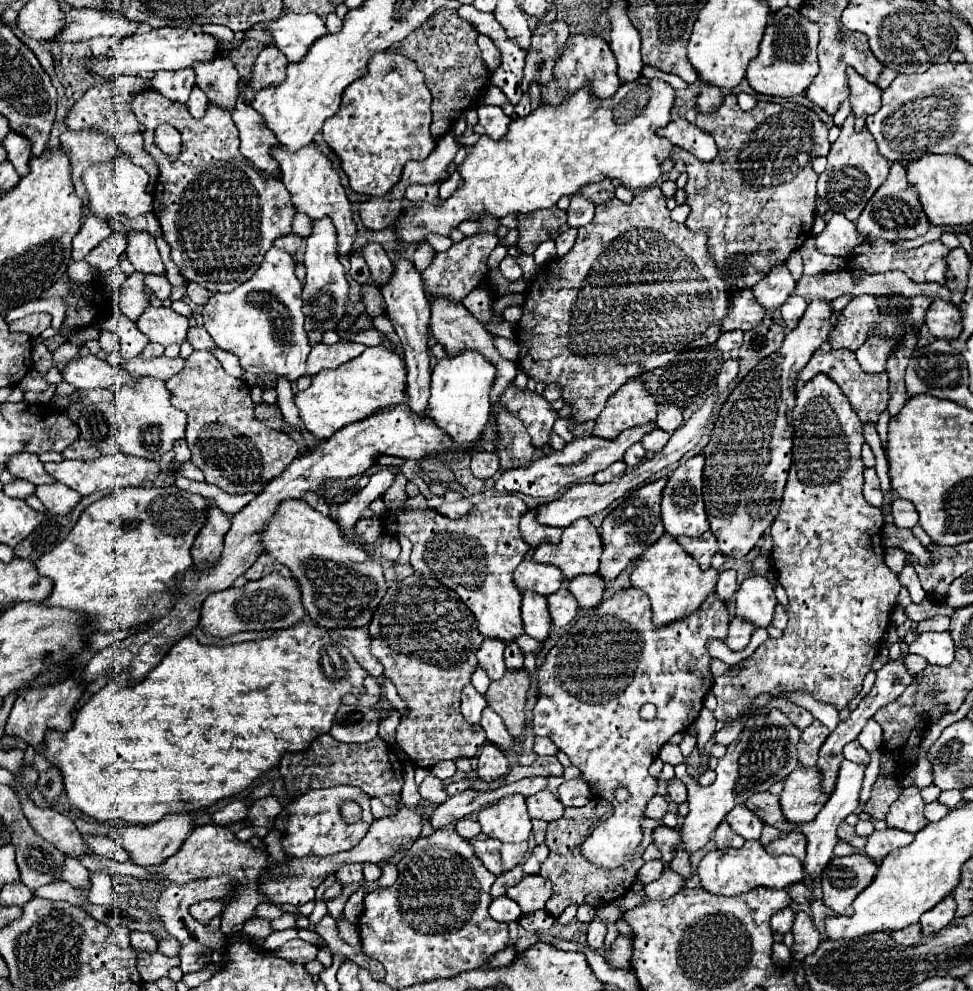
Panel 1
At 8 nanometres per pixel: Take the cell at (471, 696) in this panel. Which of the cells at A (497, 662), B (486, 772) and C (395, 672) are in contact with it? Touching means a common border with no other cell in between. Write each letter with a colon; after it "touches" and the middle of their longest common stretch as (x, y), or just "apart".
A: apart
B: apart
C: touches (460, 708)

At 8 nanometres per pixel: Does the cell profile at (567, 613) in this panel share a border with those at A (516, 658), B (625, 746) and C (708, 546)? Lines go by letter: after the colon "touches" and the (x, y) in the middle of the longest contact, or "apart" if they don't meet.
A: apart
B: touches (571, 623)
C: apart

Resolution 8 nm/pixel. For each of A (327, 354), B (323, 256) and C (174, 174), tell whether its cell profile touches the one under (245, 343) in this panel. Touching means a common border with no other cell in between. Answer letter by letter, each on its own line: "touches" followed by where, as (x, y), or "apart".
A: touches (306, 360)
B: touches (304, 328)
C: touches (248, 278)

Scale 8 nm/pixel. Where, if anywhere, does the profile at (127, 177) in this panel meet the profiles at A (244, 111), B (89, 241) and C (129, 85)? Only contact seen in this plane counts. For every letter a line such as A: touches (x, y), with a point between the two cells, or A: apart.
A: apart
B: touches (97, 216)
C: touches (135, 163)

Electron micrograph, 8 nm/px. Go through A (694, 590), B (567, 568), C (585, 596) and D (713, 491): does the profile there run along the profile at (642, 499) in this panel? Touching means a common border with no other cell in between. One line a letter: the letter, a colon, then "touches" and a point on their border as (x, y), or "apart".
A: touches (649, 546)
B: touches (602, 549)
C: touches (602, 577)
D: apart

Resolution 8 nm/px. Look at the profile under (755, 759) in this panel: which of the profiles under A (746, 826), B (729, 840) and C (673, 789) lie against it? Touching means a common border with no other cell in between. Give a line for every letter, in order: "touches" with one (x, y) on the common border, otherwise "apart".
A: touches (732, 808)
B: touches (715, 828)
C: touches (685, 786)

